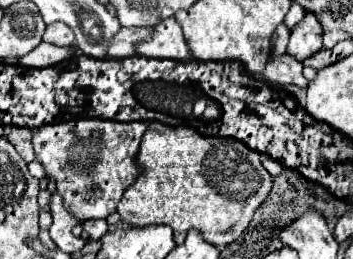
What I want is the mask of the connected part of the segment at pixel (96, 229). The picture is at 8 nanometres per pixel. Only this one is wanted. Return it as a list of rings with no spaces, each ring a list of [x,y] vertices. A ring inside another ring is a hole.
[[[87,220],[87,222],[83,222],[83,228],[93,240],[99,240],[103,236],[103,232],[107,232],[109,226],[107,226],[107,220]]]

